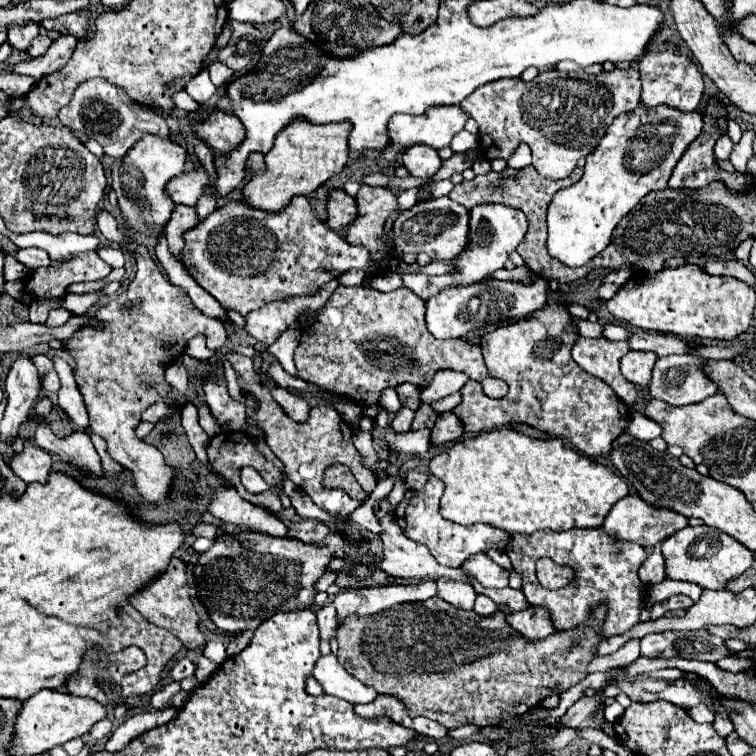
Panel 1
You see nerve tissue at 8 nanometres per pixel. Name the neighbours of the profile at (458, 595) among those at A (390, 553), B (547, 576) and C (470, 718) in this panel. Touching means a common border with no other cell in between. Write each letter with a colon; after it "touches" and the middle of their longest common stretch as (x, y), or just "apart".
A: touches (452, 578)
B: apart
C: touches (452, 604)

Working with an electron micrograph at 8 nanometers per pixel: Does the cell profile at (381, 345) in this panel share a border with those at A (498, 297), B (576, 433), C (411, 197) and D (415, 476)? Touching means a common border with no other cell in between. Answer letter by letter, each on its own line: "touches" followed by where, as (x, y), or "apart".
A: touches (430, 332)
B: touches (491, 376)
C: apart
D: apart

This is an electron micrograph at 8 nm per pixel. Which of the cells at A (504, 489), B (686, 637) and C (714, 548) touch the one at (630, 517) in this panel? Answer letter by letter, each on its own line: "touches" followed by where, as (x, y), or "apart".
A: touches (612, 506)
B: apart
C: touches (675, 532)

